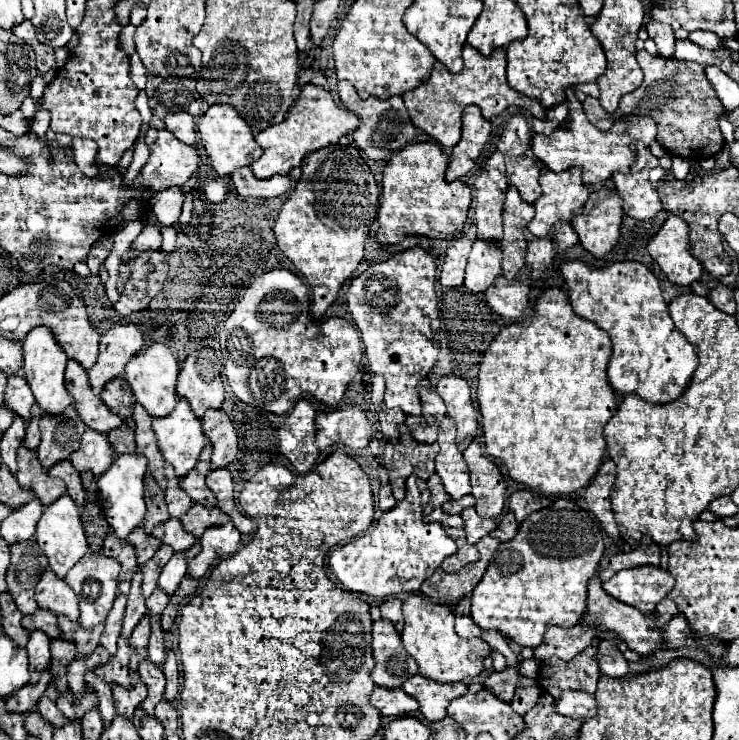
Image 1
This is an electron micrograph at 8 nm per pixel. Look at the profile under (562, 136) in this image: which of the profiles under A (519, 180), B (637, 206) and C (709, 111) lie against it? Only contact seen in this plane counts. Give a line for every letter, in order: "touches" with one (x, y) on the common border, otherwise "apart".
A: touches (533, 154)
B: touches (635, 157)
C: touches (619, 118)

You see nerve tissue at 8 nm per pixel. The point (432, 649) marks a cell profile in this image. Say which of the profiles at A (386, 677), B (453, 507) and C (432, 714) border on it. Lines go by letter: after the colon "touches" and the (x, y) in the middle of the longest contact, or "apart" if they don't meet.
A: touches (408, 653)
B: apart
C: touches (437, 680)

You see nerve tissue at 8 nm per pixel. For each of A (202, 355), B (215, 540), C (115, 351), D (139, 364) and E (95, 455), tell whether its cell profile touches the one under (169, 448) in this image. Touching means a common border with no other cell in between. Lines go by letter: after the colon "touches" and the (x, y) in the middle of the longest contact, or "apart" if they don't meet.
A: touches (190, 406)
B: apart
C: apart
D: touches (169, 412)
E: apart

